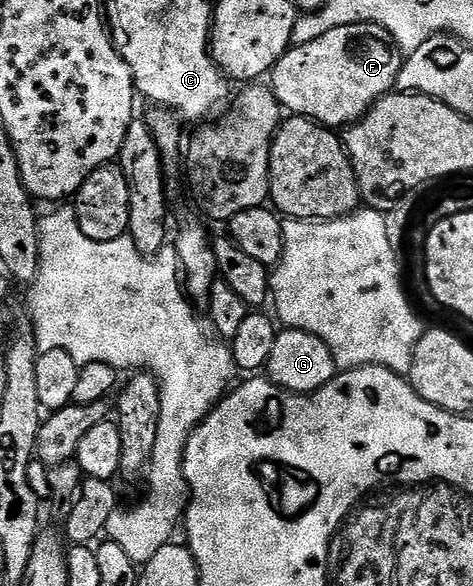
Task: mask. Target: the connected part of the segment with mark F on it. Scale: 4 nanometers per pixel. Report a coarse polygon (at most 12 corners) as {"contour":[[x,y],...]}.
{"contour":[[375,24],[331,28],[273,65],[290,115],[348,128],[397,85]]}

